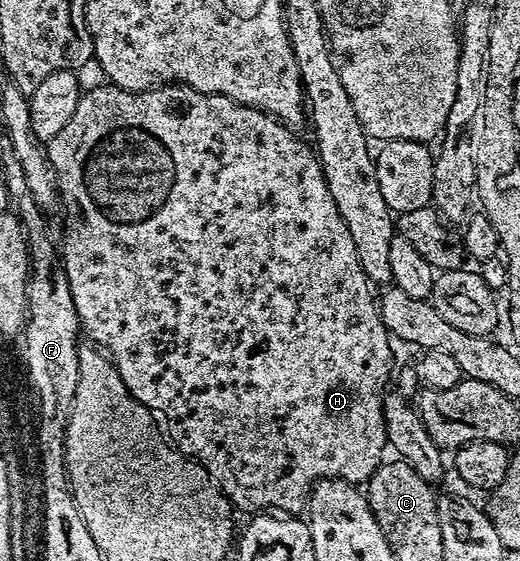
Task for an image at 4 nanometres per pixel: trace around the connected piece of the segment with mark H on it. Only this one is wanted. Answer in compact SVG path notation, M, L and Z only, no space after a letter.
M182 83L150 87L145 91L127 91L115 85L101 85L98 89L81 94L78 109L74 109L74 117L70 117L70 121L66 121L66 129L62 129L62 133L58 133L46 143L48 159L52 162L63 202L66 207L68 203L68 211L72 214L72 220L69 221L68 228L64 231L62 262L70 285L70 293L74 297L74 309L80 318L83 334L85 336L88 334L92 338L89 340L95 346L107 352L112 363L118 369L126 389L138 402L143 403L153 412L161 413L160 411L164 411L162 423L172 446L188 458L201 463L208 470L208 475L212 480L219 485L220 491L228 498L233 508L240 510L241 507L242 510L248 511L247 513L260 513L265 509L275 509L280 513L303 512L313 487L322 479L345 479L347 483L367 484L385 458L384 451L386 452L388 447L382 401L386 394L386 388L389 386L389 384L387 385L388 374L391 376L394 371L394 366L392 367L393 340L380 316L377 296L358 261L358 253L354 249L354 237L350 237L350 229L346 229L346 221L342 221L342 213L338 213L338 205L334 205L334 197L330 197L330 189L326 185L324 170L320 168L320 160L315 150L309 144L307 147L292 131L295 130L291 126L281 123L276 116L269 115L268 112L259 107L248 107L247 104L239 103L226 95L207 95L193 87L186 87Z

